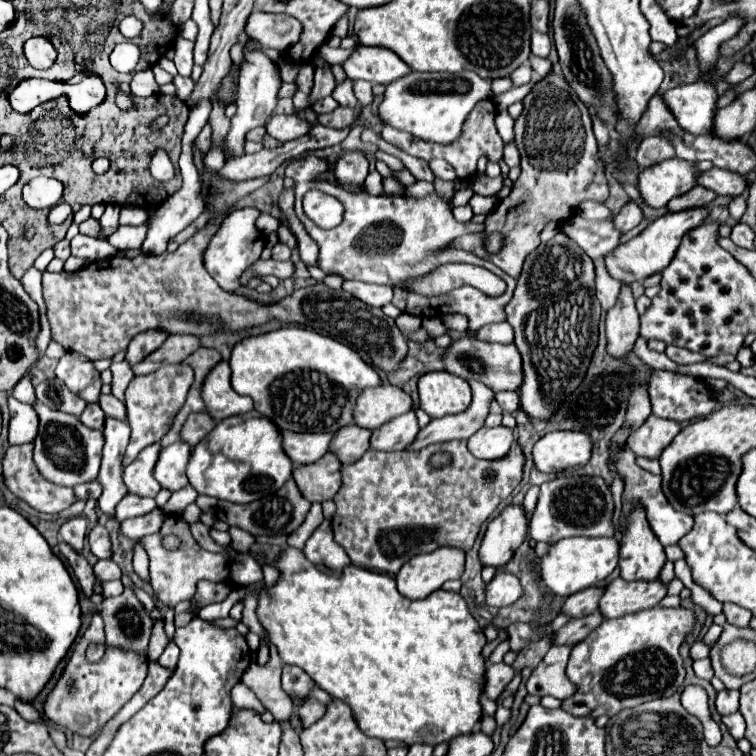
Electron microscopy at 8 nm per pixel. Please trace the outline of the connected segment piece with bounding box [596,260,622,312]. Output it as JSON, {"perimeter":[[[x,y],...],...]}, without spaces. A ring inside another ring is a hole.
{"perimeter":[[[598,260],[596,262],[596,296],[602,304],[602,310],[608,312],[610,308],[616,306],[618,296],[620,296],[620,282],[612,280],[604,268],[604,262]]]}

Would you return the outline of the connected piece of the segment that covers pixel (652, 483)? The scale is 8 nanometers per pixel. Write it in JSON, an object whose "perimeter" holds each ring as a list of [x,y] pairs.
{"perimeter":[[[632,450],[620,452],[620,454],[618,454],[618,470],[624,472],[624,478],[626,478],[626,486],[624,486],[624,494],[622,494],[622,518],[620,518],[620,520],[622,520],[622,528],[620,528],[620,532],[624,530],[626,516],[628,516],[628,512],[632,510],[632,506],[634,506],[636,502],[642,502],[642,504],[646,506],[646,516],[648,516],[650,528],[654,530],[654,534],[656,534],[656,538],[660,540],[660,544],[662,544],[662,546],[678,544],[680,538],[692,530],[694,518],[692,518],[690,514],[680,514],[678,510],[674,510],[674,508],[668,504],[668,500],[666,500],[666,496],[664,496],[664,492],[662,492],[662,488],[660,488],[660,482],[662,482],[660,476],[652,476],[650,472],[644,472],[644,470],[640,468],[640,478],[634,478],[634,474],[628,474],[628,468],[632,468],[632,466],[636,466],[636,464],[634,464],[634,454],[632,454]]]}

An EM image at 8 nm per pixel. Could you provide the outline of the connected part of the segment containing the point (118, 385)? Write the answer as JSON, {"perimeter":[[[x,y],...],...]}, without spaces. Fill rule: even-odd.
{"perimeter":[[[124,359],[121,362],[112,363],[110,370],[113,375],[111,393],[120,401],[125,401],[125,391],[134,377],[129,363]]]}

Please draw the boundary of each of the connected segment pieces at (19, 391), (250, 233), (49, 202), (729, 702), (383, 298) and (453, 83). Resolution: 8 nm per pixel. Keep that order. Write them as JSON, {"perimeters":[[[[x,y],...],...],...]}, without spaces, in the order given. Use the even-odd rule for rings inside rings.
{"perimeters":[[[[28,374],[24,376],[24,380],[20,380],[20,384],[16,384],[16,388],[12,390],[12,396],[16,396],[16,400],[18,400],[18,402],[24,402],[24,404],[30,404],[30,406],[36,404],[34,386],[30,384]]],[[[242,208],[242,210],[232,210],[226,218],[224,224],[220,226],[220,230],[216,232],[216,236],[210,240],[210,246],[204,254],[204,264],[210,276],[220,284],[222,290],[226,292],[235,292],[242,286],[240,284],[240,276],[242,272],[252,266],[256,260],[260,260],[260,254],[266,246],[266,238],[264,234],[258,230],[256,220],[260,218],[260,210],[258,208]],[[230,282],[230,284],[226,284]]],[[[38,176],[24,186],[24,202],[32,208],[54,208],[64,194],[64,186],[56,178]]],[[[722,690],[718,692],[718,698],[716,698],[716,708],[722,716],[726,714],[734,714],[740,706],[740,690]]],[[[344,280],[342,288],[354,298],[362,300],[364,304],[376,306],[376,308],[382,308],[392,300],[392,288],[388,286],[376,286],[376,284],[366,284],[358,280]]],[[[410,72],[386,86],[386,96],[378,112],[386,124],[402,128],[422,140],[446,144],[460,136],[464,118],[470,114],[474,104],[486,98],[494,98],[492,80],[474,72]]]]}

